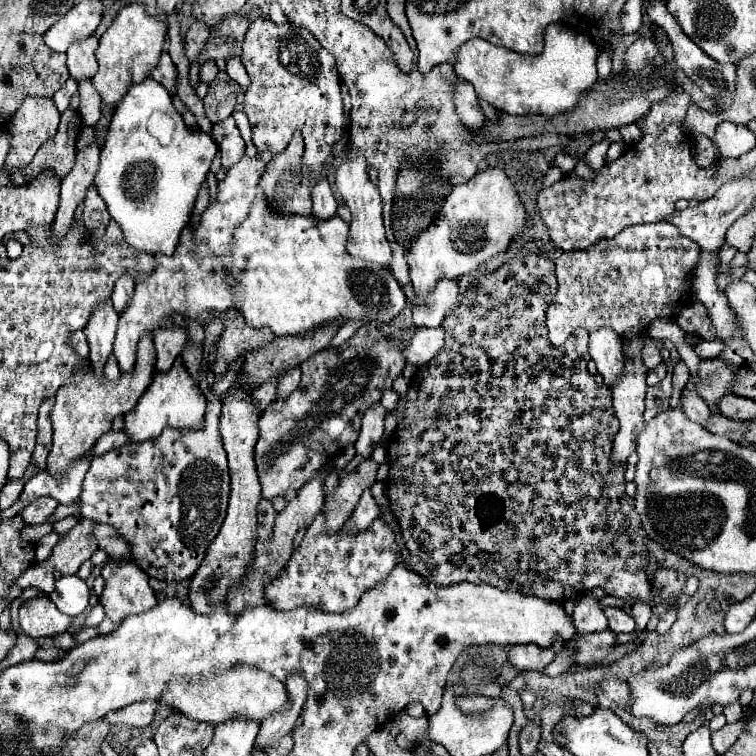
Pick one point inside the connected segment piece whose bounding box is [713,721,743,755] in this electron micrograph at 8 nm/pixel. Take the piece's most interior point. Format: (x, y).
(723, 739)

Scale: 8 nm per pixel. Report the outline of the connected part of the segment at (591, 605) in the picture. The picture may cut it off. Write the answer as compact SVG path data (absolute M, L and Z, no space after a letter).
M585 593L575 611L573 611L573 627L577 631L577 635L585 635L585 633L599 633L607 629L607 619L603 615L603 609L599 607L599 601Z

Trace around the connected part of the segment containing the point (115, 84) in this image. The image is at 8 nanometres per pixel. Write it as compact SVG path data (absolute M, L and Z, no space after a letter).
M131 3L117 13L111 27L99 39L99 49L97 49L99 71L91 79L103 103L117 107L131 85L149 79L149 73L153 71L153 67L157 67L161 59L165 35L167 35L167 25L161 23L157 17L151 17L141 3Z

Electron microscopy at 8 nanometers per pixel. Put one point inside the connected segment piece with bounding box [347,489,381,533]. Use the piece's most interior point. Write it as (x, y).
(366, 510)

